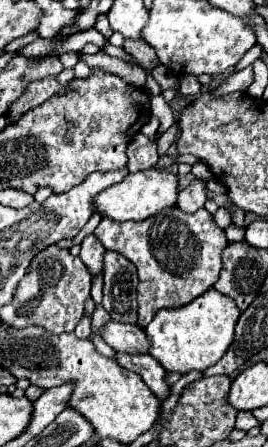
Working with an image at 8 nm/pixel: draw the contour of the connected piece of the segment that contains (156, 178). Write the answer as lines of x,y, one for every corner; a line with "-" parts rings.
140,170
130,172
122,182
102,190
92,206
94,212
98,212
104,218
110,218
114,222
128,222
128,220
146,220
148,216
154,216
162,208
174,206
178,198
178,178
164,170

